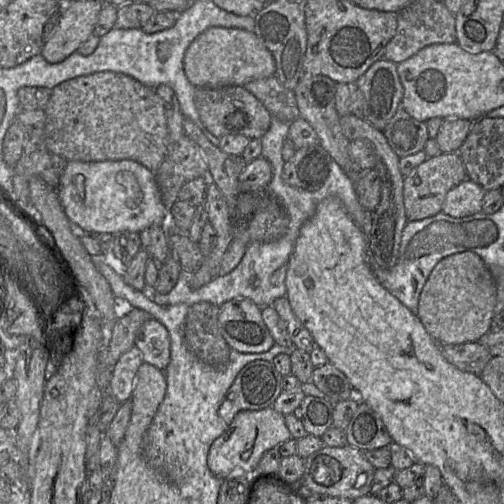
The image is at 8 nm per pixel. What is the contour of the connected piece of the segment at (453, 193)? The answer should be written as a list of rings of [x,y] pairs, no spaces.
[[[469,178],[448,191],[442,212],[455,218],[470,216],[482,211],[486,190]]]

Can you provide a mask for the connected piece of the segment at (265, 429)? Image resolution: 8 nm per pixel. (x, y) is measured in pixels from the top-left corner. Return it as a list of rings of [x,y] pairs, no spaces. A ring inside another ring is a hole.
[[[271,407],[262,410],[243,410],[236,414],[228,429],[211,445],[208,467],[220,479],[251,477],[268,450],[292,438],[285,423],[285,416]]]

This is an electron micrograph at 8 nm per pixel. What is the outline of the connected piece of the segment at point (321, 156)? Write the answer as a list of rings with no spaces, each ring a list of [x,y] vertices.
[[[320,143],[304,146],[285,161],[282,177],[292,187],[312,190],[326,180],[332,163],[338,165]]]

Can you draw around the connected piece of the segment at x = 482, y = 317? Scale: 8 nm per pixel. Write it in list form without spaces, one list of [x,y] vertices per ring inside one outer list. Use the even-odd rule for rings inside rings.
[[[471,251],[449,255],[430,273],[419,298],[417,316],[439,344],[464,344],[478,341],[494,327],[496,285],[489,267]]]

